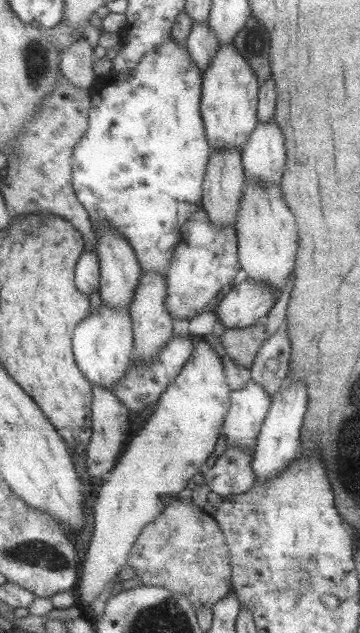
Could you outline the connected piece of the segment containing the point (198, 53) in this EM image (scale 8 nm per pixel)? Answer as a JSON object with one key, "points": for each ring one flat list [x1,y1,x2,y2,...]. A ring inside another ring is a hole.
{"points":[[194,22,187,41,187,52,197,69,204,74,219,49,215,32,207,22]]}

